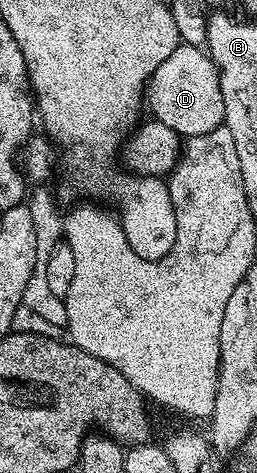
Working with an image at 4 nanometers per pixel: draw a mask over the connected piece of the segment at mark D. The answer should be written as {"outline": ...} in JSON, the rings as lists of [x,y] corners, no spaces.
{"outline":[[[181,42],[179,47],[158,65],[148,81],[146,107],[152,110],[151,118],[162,125],[170,125],[182,137],[210,133],[224,122],[222,89],[219,88],[220,69],[216,67],[203,46]]]}

